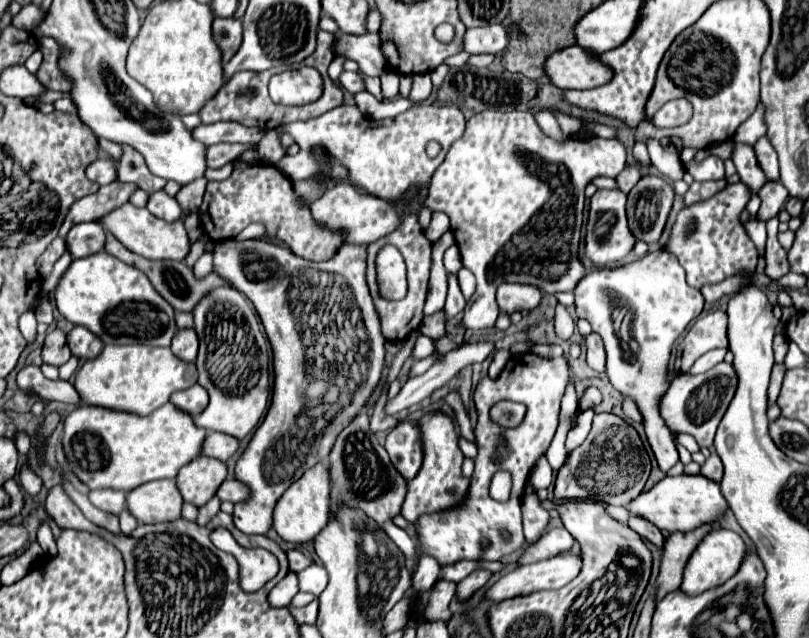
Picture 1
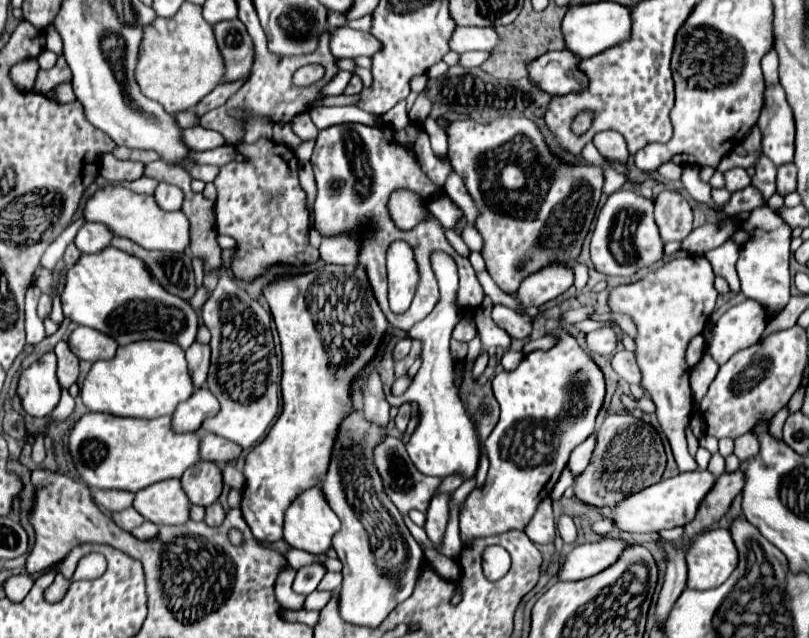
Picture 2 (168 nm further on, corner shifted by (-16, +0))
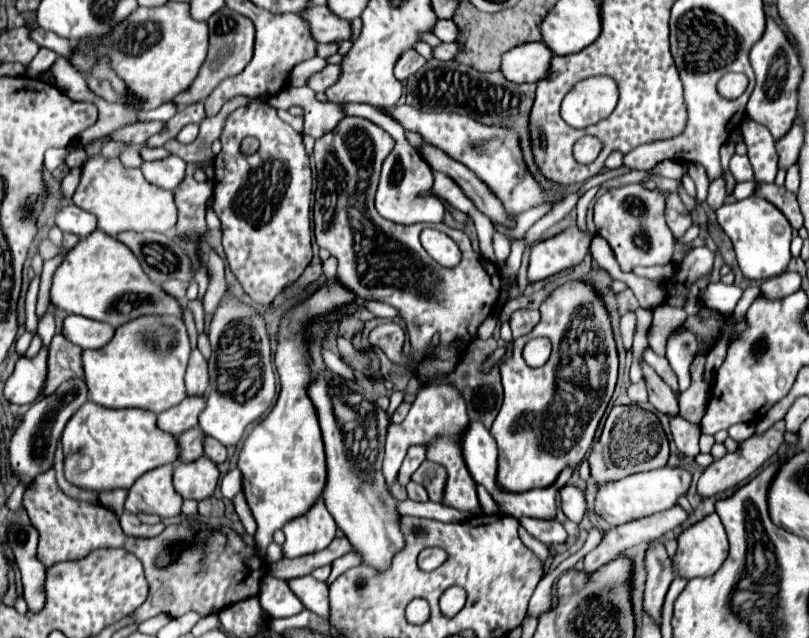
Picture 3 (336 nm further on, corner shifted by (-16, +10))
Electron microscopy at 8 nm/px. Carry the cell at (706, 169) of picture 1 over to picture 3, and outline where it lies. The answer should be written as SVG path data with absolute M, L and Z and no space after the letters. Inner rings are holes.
M734 154L730 160L730 172L736 178L736 182L744 182L744 180L754 180L752 176L752 166L748 162L748 156L738 156Z

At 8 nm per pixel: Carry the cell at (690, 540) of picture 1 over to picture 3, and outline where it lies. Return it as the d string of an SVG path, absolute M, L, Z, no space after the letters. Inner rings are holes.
M776 422L776 424L774 424L770 430L766 430L764 434L760 434L760 436L750 436L748 440L740 442L740 446L738 446L736 452L726 454L726 456L720 458L720 460L714 460L714 462L702 472L702 476L700 476L700 480L698 480L698 484L696 484L698 496L710 498L710 496L716 496L716 494L720 494L720 492L724 492L724 490L740 484L746 476L750 476L752 472L756 472L768 458L772 458L772 456L778 452L778 448L780 448L782 442L784 442L784 434L786 434L784 422Z

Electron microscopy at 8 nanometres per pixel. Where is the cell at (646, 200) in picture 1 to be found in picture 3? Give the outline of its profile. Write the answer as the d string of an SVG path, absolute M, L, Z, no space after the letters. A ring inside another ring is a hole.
M674 192L666 196L666 210L664 210L664 216L666 216L666 224L668 224L668 228L672 230L674 238L680 238L680 236L692 226L690 212L688 212L686 206L682 204L680 196L674 194Z

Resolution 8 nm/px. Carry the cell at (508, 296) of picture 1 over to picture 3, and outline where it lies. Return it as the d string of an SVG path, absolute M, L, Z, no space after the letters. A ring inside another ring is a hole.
M568 228L550 240L534 244L528 262L528 282L540 282L578 266L588 254L588 246L588 234L580 234L578 228Z

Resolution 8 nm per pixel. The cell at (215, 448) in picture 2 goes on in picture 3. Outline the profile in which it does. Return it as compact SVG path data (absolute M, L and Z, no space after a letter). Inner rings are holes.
M194 426L192 430L180 434L178 442L180 442L180 462L192 462L196 458L200 458L204 454L204 438L206 434Z

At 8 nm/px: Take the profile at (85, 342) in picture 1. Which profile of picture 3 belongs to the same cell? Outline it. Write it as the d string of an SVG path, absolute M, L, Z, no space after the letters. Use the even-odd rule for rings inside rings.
M74 314L64 320L64 330L62 332L72 344L80 346L82 350L102 348L114 336L112 326L108 326L104 322L90 320L90 318L84 318L84 316L74 316Z

